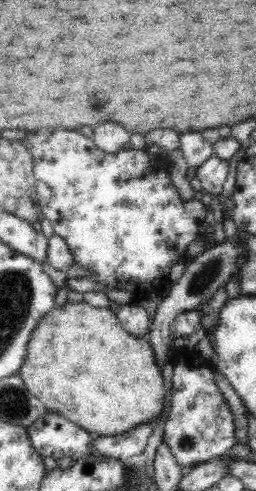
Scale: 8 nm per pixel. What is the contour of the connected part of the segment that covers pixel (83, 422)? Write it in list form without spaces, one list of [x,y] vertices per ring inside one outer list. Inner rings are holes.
[[[82,301],[66,302],[65,305],[58,306],[46,313],[38,324],[35,324],[34,330],[30,332],[30,338],[26,340],[26,355],[23,357],[20,366],[19,376],[23,380],[26,389],[32,394],[44,407],[48,413],[58,413],[60,416],[74,422],[76,426],[96,434],[96,436],[118,436],[125,434],[128,430],[135,428],[138,424],[149,424],[151,421],[158,419],[164,408],[164,382],[161,376],[161,369],[157,366],[152,355],[152,347],[148,343],[148,338],[138,339],[130,336],[126,329],[121,325],[117,313],[110,311],[109,307],[93,307],[89,303]]]

